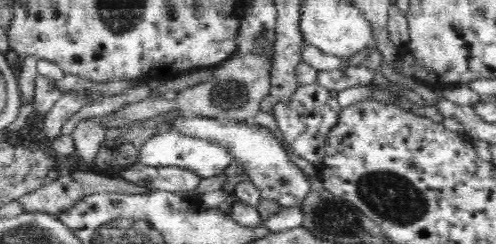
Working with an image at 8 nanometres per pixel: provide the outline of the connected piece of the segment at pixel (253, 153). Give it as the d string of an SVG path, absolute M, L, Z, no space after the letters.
M180 115L172 122L164 122L164 128L170 128L170 124L176 125L184 133L216 139L224 147L228 147L230 153L236 155L237 161L244 166L243 178L256 185L263 200L273 201L279 208L301 207L302 202L311 192L308 175L290 159L280 140L266 126L257 125L253 120L221 120L205 116L186 117L184 115Z

